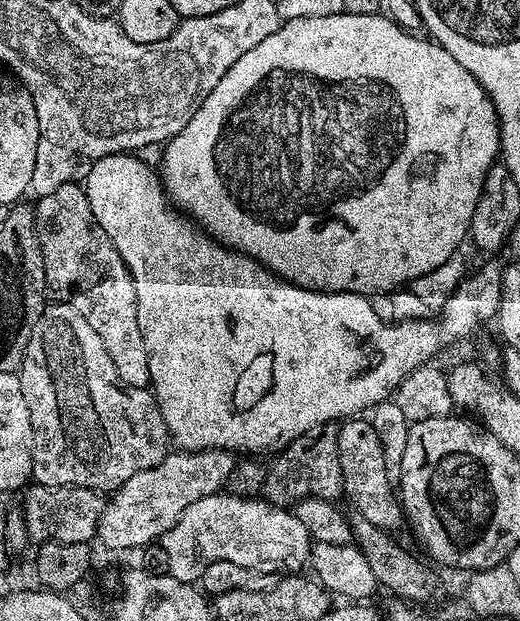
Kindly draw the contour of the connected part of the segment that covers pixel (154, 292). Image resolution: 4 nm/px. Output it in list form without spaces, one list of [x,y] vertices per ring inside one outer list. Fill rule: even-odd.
[[[132,152],[102,156],[102,160],[98,160],[94,168],[90,168],[82,185],[90,200],[90,212],[94,212],[94,220],[98,220],[102,232],[110,236],[114,248],[118,248],[118,256],[122,256],[134,280],[134,296],[138,300],[138,332],[142,332],[142,344],[146,344],[146,360],[150,364],[150,389],[156,395],[156,403],[162,412],[162,420],[168,429],[171,445],[181,450],[231,450],[240,456],[264,456],[260,454],[266,453],[267,450],[279,452],[298,436],[310,432],[310,428],[318,428],[327,422],[339,423],[377,406],[379,402],[389,401],[396,386],[406,377],[409,370],[431,363],[435,359],[432,357],[439,350],[470,337],[482,320],[495,319],[500,310],[499,265],[484,266],[474,272],[472,270],[453,292],[448,305],[439,311],[437,318],[440,319],[437,322],[430,322],[431,320],[425,317],[387,323],[377,317],[365,295],[303,290],[300,286],[294,286],[271,274],[261,262],[247,258],[245,254],[239,254],[237,250],[232,250],[205,234],[168,201],[161,175],[157,171],[155,174],[140,156]]]

